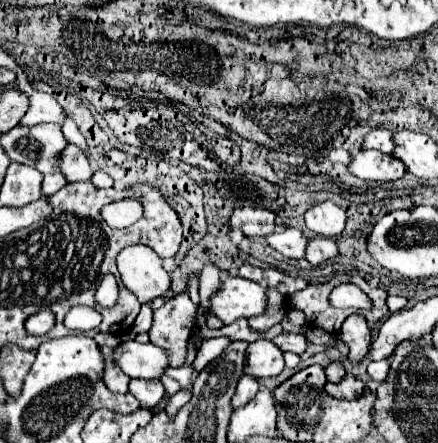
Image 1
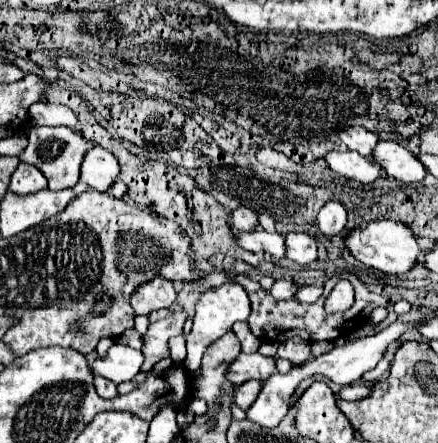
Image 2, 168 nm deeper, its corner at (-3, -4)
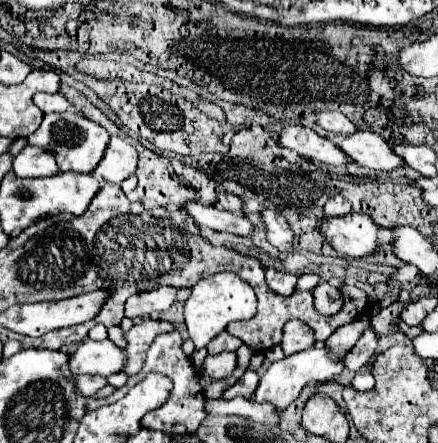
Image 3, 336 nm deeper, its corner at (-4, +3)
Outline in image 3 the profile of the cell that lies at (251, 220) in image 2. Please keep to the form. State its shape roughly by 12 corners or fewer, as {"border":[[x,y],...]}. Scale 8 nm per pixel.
{"border":[[218,193],[218,205],[242,213],[242,201],[232,193]]}

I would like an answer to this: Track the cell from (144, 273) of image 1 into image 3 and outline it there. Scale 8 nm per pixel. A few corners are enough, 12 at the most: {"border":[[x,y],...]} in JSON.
{"border":[[174,287],[136,293],[126,301],[124,315],[142,319],[170,309]]}

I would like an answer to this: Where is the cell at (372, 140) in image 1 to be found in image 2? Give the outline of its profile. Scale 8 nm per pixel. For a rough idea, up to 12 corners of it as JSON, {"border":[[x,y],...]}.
{"border":[[351,126],[339,134],[341,142],[363,156],[379,142],[375,132]]}

